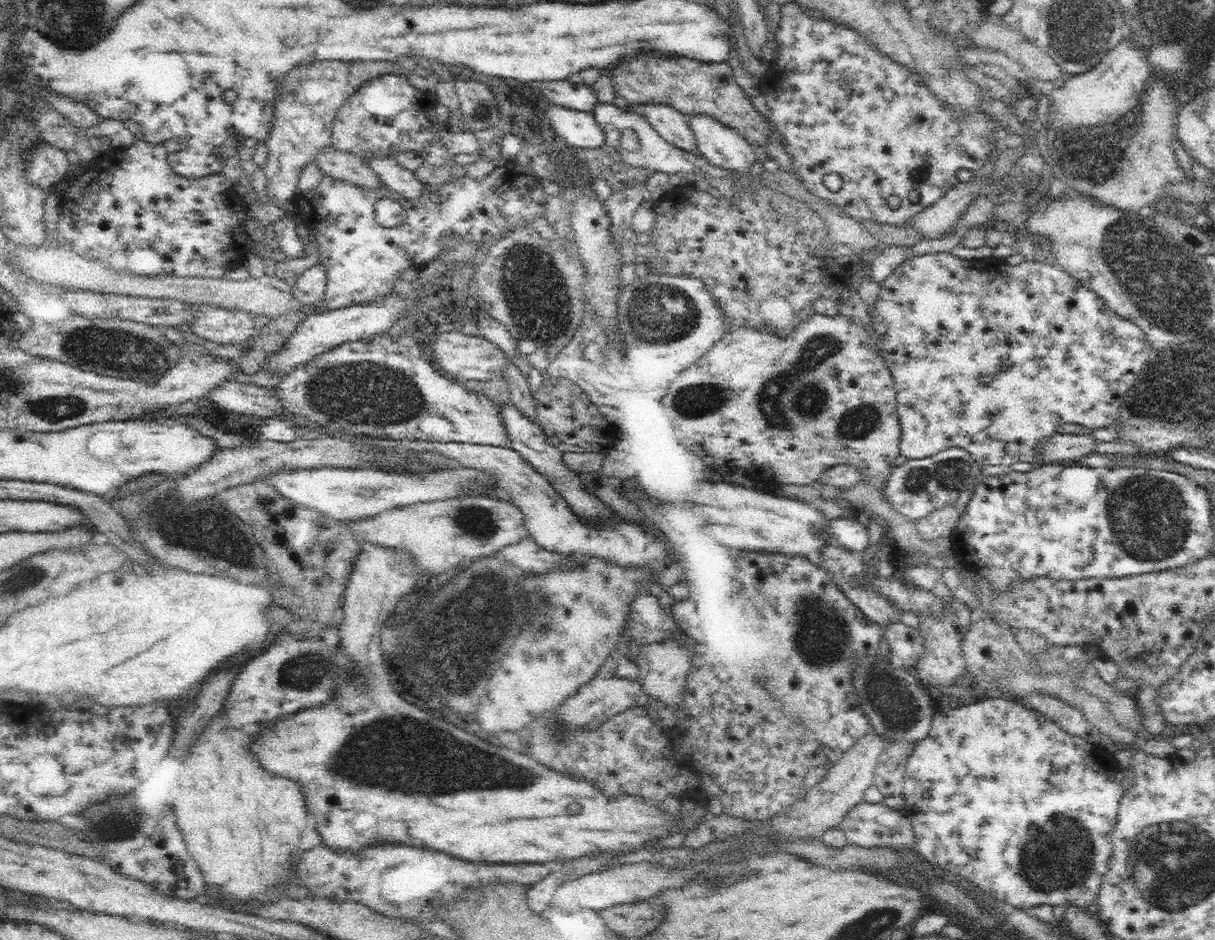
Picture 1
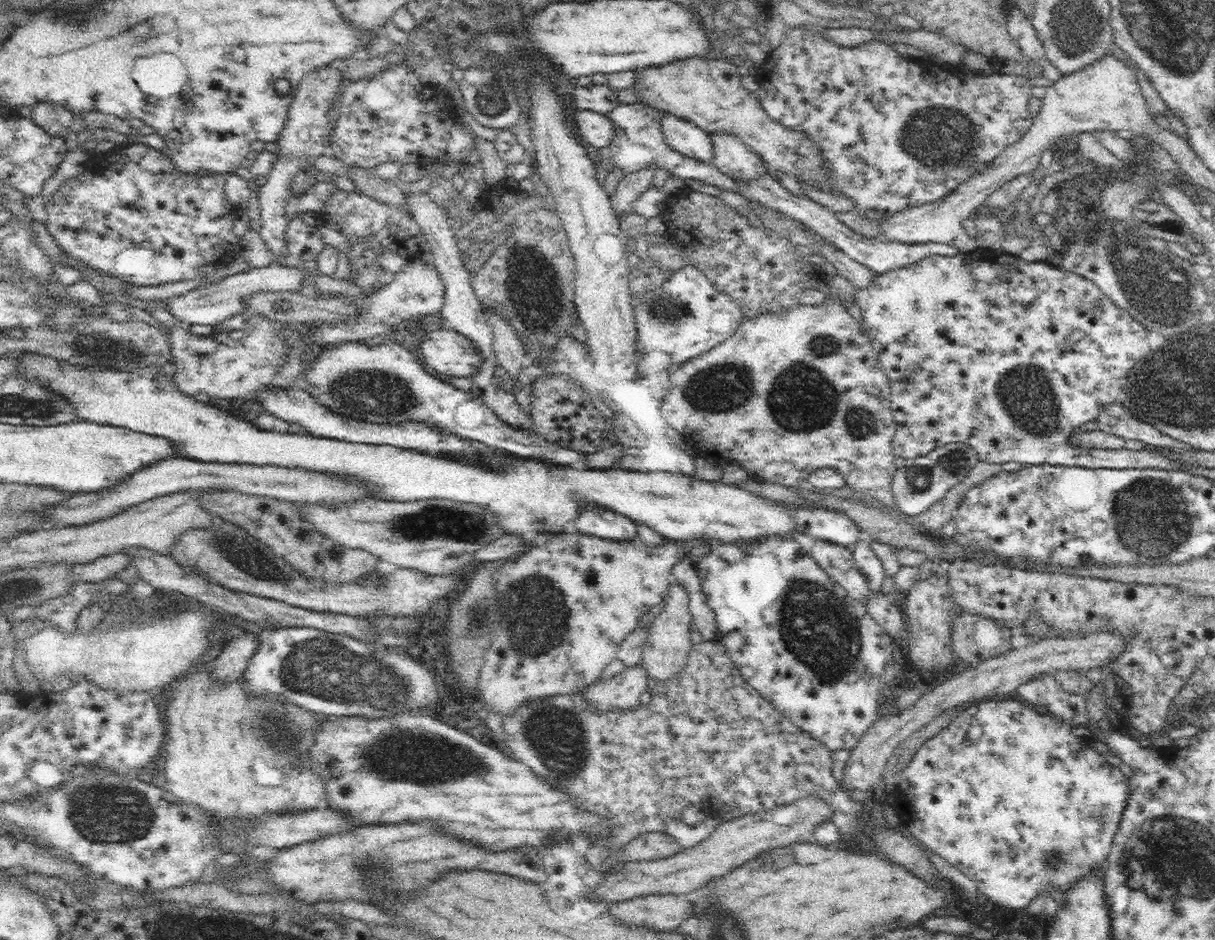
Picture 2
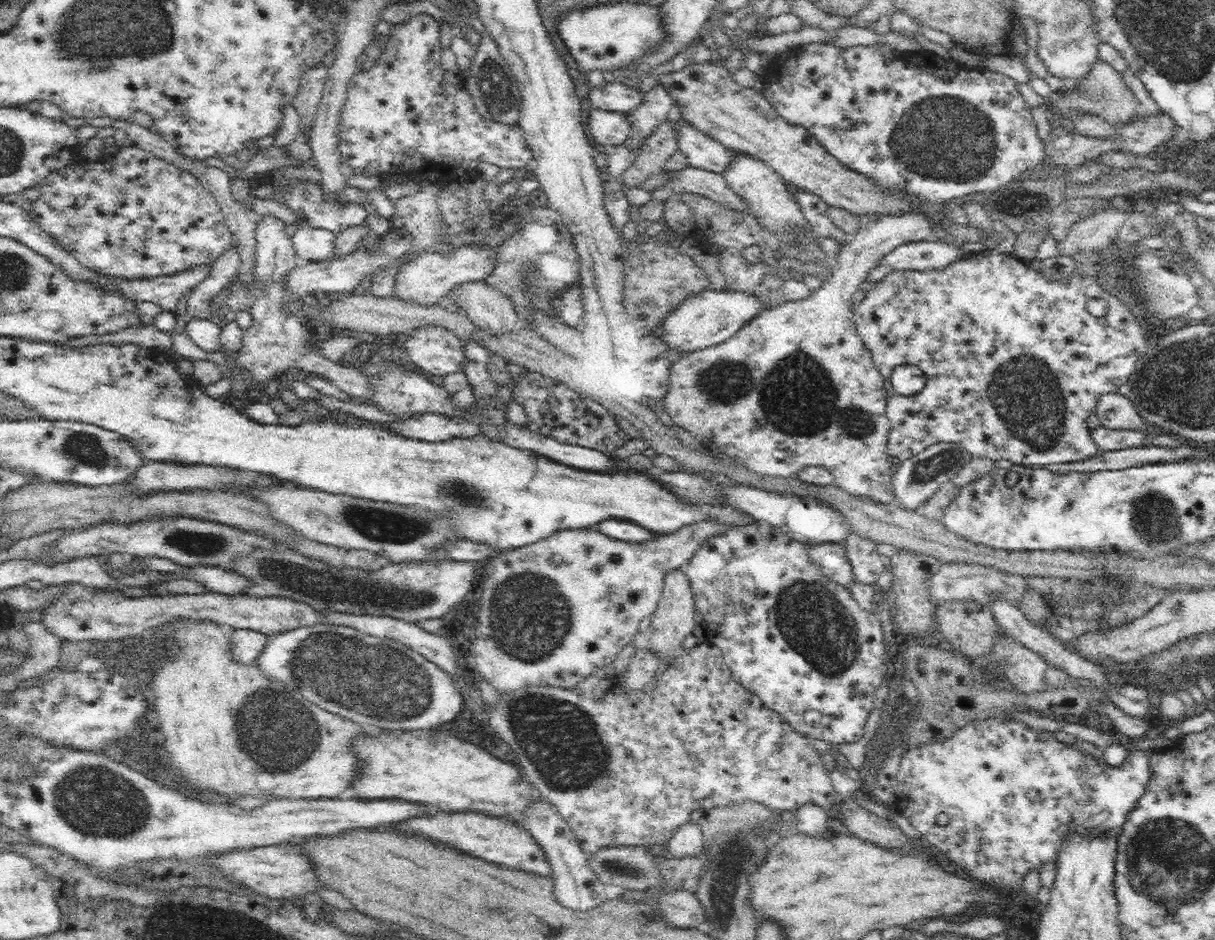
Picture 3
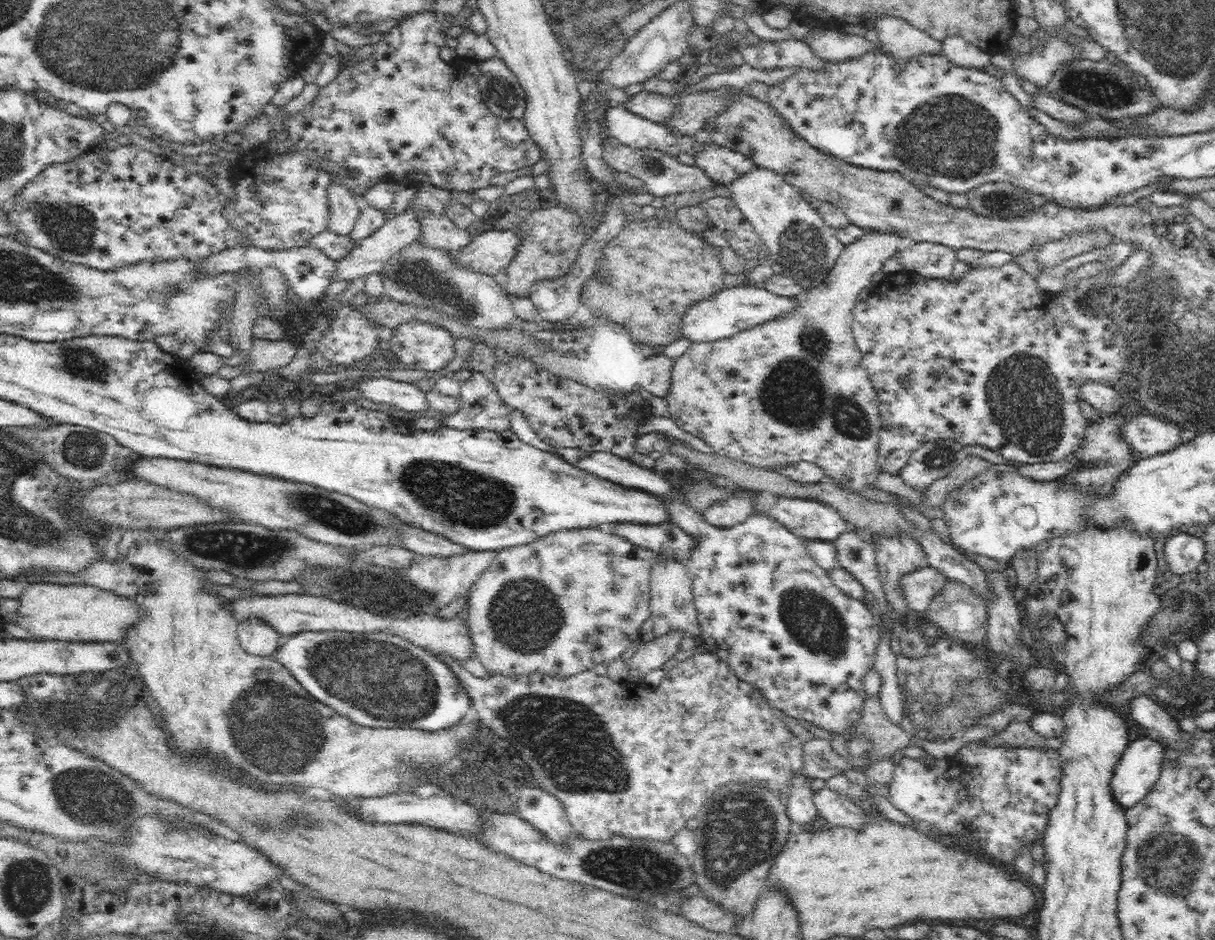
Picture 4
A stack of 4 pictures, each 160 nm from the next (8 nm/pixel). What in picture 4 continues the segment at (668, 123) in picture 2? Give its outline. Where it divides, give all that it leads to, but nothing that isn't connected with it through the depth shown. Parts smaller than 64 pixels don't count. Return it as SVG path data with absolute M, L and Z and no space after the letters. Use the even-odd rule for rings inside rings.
M693 140L692 154L696 167L699 167L710 179L724 185L730 184L754 165L753 161L740 151L713 143L699 143Z

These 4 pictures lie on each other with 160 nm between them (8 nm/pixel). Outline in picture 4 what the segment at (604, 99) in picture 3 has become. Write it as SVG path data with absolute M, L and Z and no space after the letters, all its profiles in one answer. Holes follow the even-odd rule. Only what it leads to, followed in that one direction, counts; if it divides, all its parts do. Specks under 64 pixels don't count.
M643 88L638 94L631 95L624 102L623 107L637 116L660 123L676 111L678 102L679 98L677 96L667 98L662 94L647 92Z

